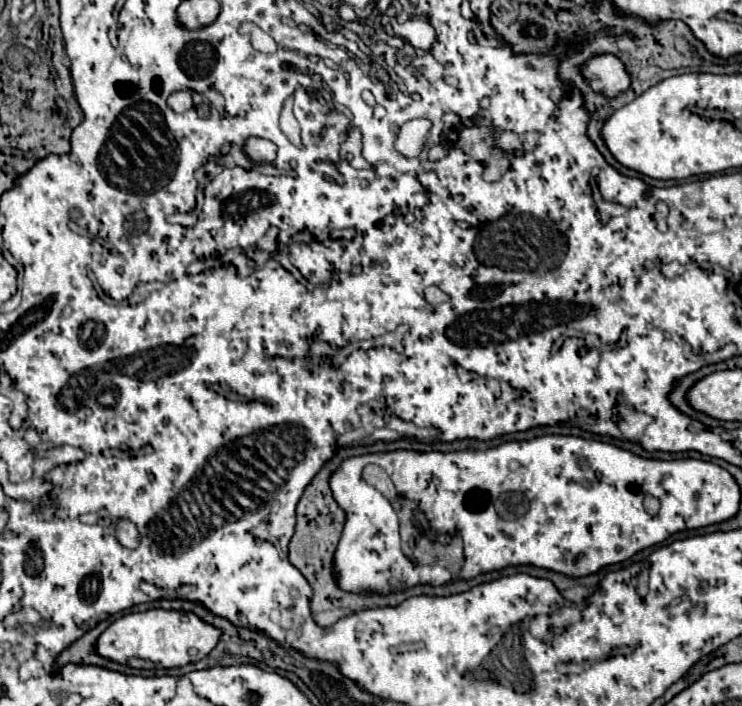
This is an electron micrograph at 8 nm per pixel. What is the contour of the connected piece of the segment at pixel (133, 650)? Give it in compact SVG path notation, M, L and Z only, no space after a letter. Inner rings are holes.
M151 609L113 621L95 641L95 653L133 669L173 669L203 659L219 641L221 631L203 623L195 613Z

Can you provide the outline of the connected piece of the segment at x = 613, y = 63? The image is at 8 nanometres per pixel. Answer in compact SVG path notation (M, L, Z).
M601 53L581 65L581 75L589 87L605 97L617 97L631 87L631 75L613 53Z

